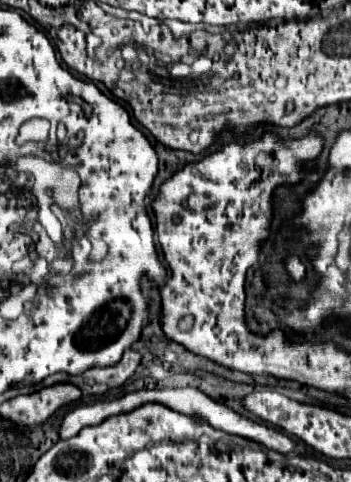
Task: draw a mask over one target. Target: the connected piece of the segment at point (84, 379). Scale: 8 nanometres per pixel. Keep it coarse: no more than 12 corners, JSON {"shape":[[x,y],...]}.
{"shape":[[126,350],[118,364],[90,368],[78,376],[52,374],[40,388],[72,382],[88,394],[124,384],[140,364],[140,354]]}

